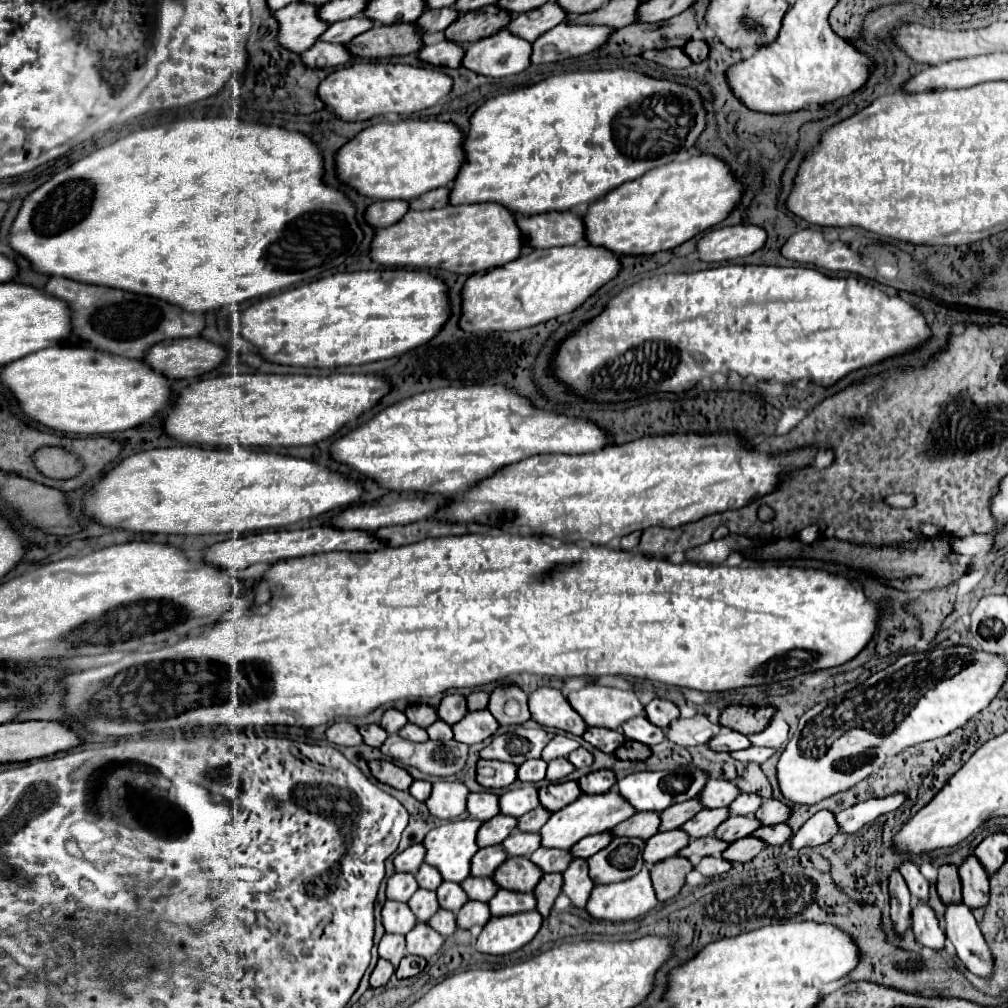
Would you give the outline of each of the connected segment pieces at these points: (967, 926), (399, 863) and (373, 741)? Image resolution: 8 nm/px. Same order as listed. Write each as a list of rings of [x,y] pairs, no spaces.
[[[964,903],[948,905],[944,923],[946,937],[952,941],[958,957],[966,963],[966,967],[980,977],[988,977],[992,971],[992,957],[972,911]]]
[[[418,843],[418,845],[410,845],[406,851],[398,853],[394,857],[394,867],[396,867],[396,871],[416,873],[420,869],[422,861],[424,861],[424,849],[422,849],[422,843]]]
[[[376,723],[360,727],[360,733],[364,737],[364,743],[372,745],[372,747],[380,747],[386,741],[386,737],[388,737],[388,733],[380,725],[376,725]]]

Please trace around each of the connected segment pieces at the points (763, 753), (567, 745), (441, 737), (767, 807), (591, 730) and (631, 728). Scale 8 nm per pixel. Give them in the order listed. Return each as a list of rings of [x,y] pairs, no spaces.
[[[748,747],[744,751],[734,751],[732,757],[736,761],[756,761],[756,763],[764,763],[774,753],[776,753],[776,749],[772,749],[772,747]]]
[[[556,735],[542,751],[542,759],[544,761],[552,761],[556,757],[568,757],[568,753],[572,753],[574,749],[578,749],[580,743],[570,739],[570,737],[564,737],[564,735]]]
[[[440,719],[436,723],[432,723],[426,731],[428,731],[430,739],[434,739],[434,741],[448,741],[448,739],[454,737],[452,727],[446,721],[440,721]]]
[[[766,799],[762,807],[756,811],[756,817],[762,821],[762,825],[784,823],[790,819],[790,815],[792,815],[792,809],[778,799]]]
[[[588,727],[588,731],[582,737],[602,753],[614,753],[626,741],[622,733],[604,727]]]
[[[644,715],[634,717],[632,721],[626,721],[626,723],[622,725],[622,729],[624,729],[624,735],[626,735],[628,739],[640,741],[640,743],[644,743],[644,745],[648,745],[648,747],[658,745],[658,743],[662,743],[662,741],[666,739],[664,729],[652,725]]]

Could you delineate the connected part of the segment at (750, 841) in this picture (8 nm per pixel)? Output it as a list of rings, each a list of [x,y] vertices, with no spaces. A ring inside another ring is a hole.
[[[744,837],[740,841],[730,843],[730,847],[722,853],[722,857],[732,863],[736,863],[736,861],[746,863],[746,861],[752,861],[764,847],[766,847],[764,841],[760,841],[756,837]]]

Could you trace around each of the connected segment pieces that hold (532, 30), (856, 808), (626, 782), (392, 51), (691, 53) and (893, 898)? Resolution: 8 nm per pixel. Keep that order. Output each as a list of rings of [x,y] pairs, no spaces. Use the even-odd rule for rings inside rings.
[[[556,1],[552,3],[546,3],[538,9],[532,9],[528,13],[520,13],[512,19],[512,23],[508,25],[508,29],[518,35],[518,37],[524,37],[526,41],[534,43],[542,33],[550,31],[552,27],[560,25],[562,21],[566,21],[566,13],[564,9],[560,9],[556,5]]]
[[[892,793],[886,797],[872,797],[872,799],[866,799],[862,803],[856,803],[852,807],[836,813],[836,821],[838,821],[842,833],[856,833],[866,823],[876,821],[880,815],[900,809],[904,803],[906,803],[904,793]]]
[[[678,767],[674,771],[638,771],[638,773],[630,773],[624,779],[620,779],[618,791],[620,795],[636,809],[636,811],[664,811],[666,807],[674,805],[674,803],[684,803],[692,797],[696,797],[702,789],[704,783],[708,783],[708,773],[698,769],[698,767]]]
[[[416,23],[374,25],[370,31],[358,35],[348,43],[348,49],[356,57],[378,59],[392,55],[416,53],[424,47],[424,35]]]
[[[692,39],[692,41],[686,43],[684,51],[688,53],[688,57],[690,57],[694,63],[700,63],[700,61],[704,61],[704,59],[708,57],[710,45],[708,45],[704,39]]]
[[[894,869],[888,877],[888,885],[890,885],[890,915],[896,923],[896,931],[898,933],[904,933],[906,929],[906,917],[910,915],[912,911],[912,903],[910,903],[910,893],[908,893],[908,887],[906,887],[906,881],[904,877],[900,877],[900,871]]]

